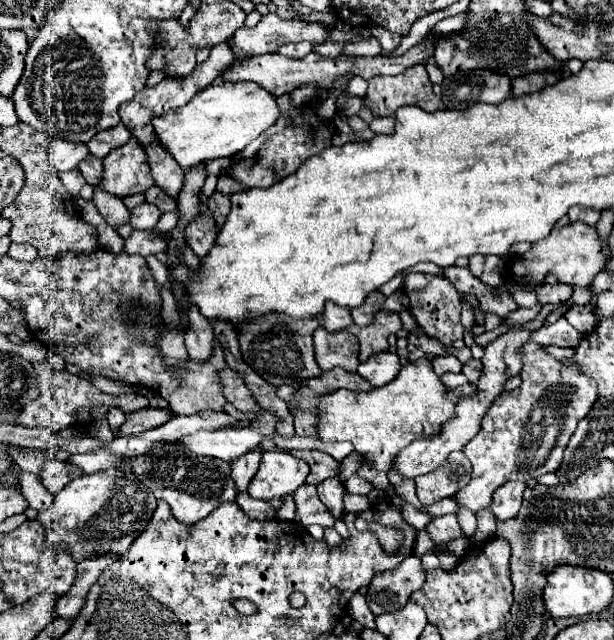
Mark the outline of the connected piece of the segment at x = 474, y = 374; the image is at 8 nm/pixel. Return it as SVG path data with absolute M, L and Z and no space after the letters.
M471 358L467 364L463 364L463 374L467 376L469 382L475 384L479 380L479 376L481 376L481 362L475 360L475 358Z

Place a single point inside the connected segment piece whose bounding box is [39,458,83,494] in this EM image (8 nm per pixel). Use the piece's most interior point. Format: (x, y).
(55, 474)

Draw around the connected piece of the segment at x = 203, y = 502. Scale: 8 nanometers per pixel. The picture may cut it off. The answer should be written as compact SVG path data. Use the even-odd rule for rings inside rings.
M157 444L151 448L149 454L131 460L133 472L137 480L141 480L157 500L165 500L173 516L179 522L195 524L211 514L219 504L235 500L235 484L231 480L231 466L223 460L195 456L185 446L179 444Z

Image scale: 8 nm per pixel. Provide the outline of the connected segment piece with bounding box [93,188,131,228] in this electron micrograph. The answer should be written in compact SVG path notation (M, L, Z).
M97 188L95 194L93 194L93 202L95 202L95 206L99 208L99 214L105 218L105 222L107 222L109 226L119 228L119 226L123 226L123 224L129 222L131 212L129 212L129 208L123 204L121 198L117 198L117 196L113 196L113 194L107 194L105 190Z

